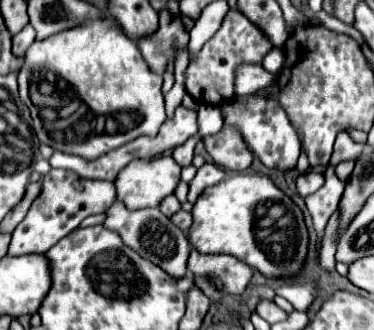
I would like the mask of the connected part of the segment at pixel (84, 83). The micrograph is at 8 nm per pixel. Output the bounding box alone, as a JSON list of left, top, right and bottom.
[19,16,167,160]

